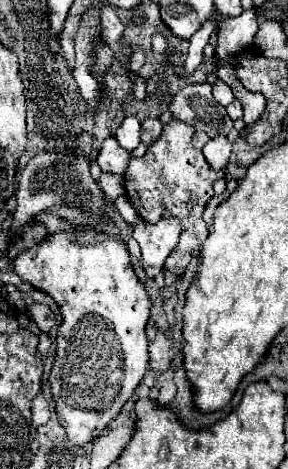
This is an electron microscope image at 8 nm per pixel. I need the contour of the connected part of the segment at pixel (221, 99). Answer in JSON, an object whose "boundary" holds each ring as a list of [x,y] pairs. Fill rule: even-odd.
{"boundary":[[[217,78],[217,80],[211,84],[211,88],[213,88],[213,96],[215,96],[215,100],[217,100],[219,104],[227,106],[227,104],[231,104],[231,102],[235,100],[235,96],[233,96],[231,88],[229,88],[223,80],[219,80],[219,78]]]}

